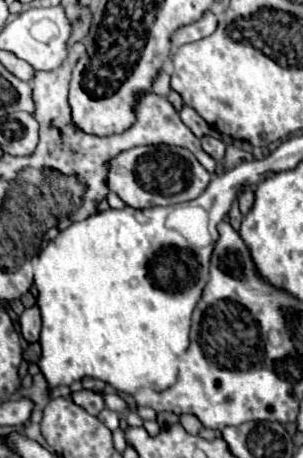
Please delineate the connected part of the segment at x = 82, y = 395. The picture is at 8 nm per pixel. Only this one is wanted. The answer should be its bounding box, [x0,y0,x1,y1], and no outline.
[72,389,104,413]

